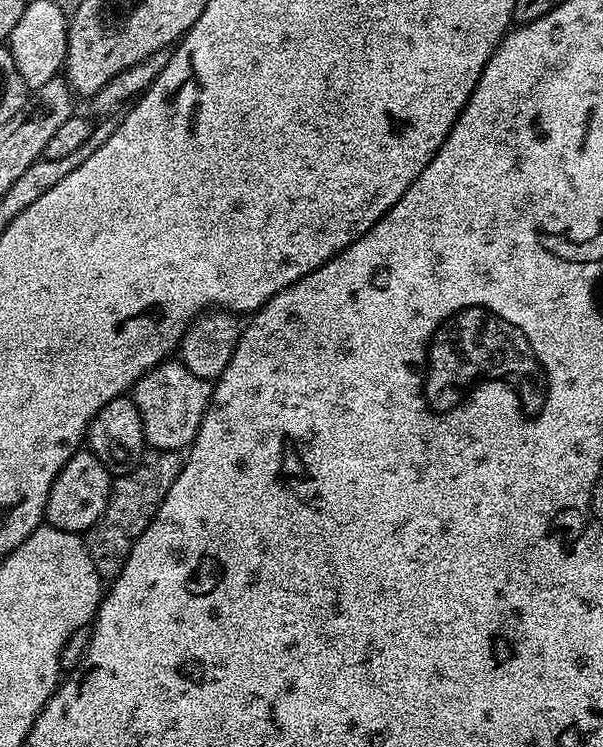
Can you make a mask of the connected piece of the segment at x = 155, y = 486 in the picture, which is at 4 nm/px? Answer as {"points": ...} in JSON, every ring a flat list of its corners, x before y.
{"points":[[149,451,142,463,131,472,117,475,112,481,110,498,102,518,86,533,88,553,94,562,94,570,105,581,115,580,117,574,126,566,126,558,130,558,130,550,134,542,150,526,158,506,166,498,174,478,178,478,182,456,180,452]]}

